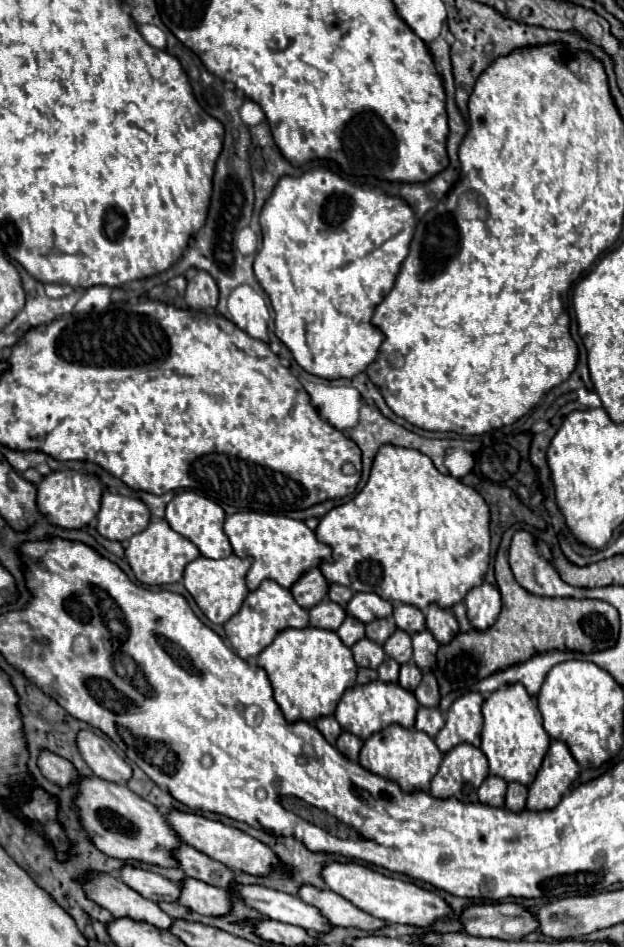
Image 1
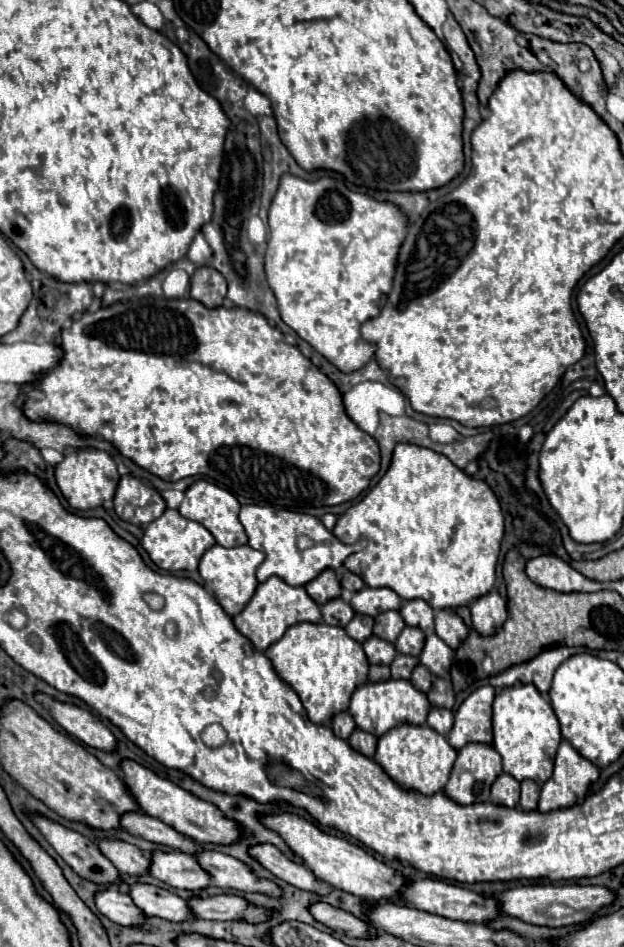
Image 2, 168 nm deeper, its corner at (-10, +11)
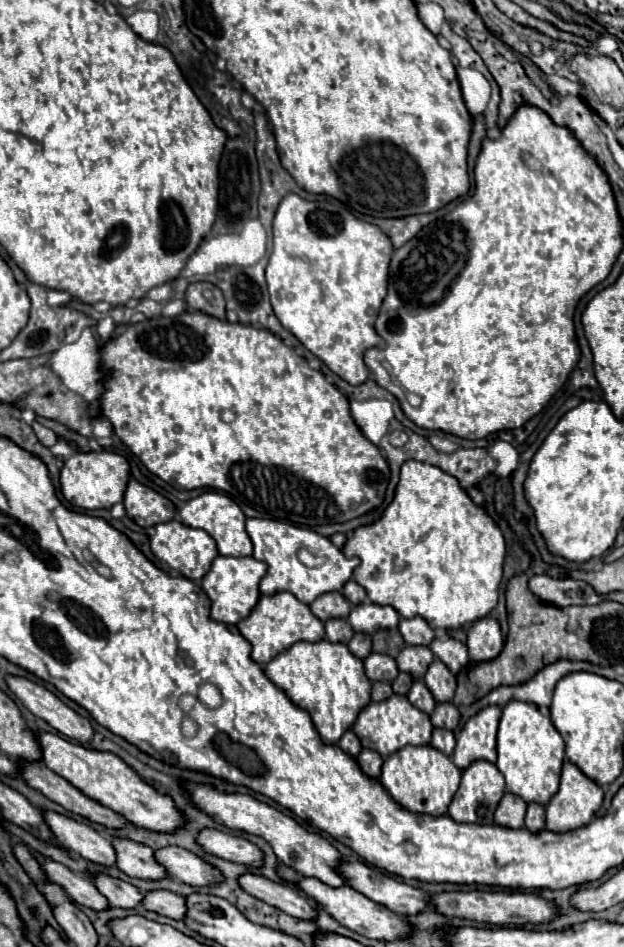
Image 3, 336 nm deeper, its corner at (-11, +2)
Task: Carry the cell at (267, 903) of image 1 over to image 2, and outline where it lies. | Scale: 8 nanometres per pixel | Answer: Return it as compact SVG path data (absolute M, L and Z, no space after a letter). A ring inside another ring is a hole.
M199 851L195 853L195 861L199 867L209 873L211 883L223 889L239 889L239 891L265 891L265 895L277 895L277 887L267 879L257 879L245 863L237 861L231 855L219 851Z

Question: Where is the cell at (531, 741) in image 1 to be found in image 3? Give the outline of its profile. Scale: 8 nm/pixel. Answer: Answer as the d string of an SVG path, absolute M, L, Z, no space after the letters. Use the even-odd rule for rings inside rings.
M510 700L502 708L496 750L496 766L506 778L508 792L524 798L526 802L538 804L546 804L558 792L558 780L564 762L564 740L554 728L552 720L544 716L534 704Z

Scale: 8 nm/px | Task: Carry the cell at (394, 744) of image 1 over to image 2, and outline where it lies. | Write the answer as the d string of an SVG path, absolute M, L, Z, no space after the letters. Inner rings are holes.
M399 725L379 737L377 753L373 759L401 789L435 795L443 791L457 759L457 751L443 735L437 735L437 731L433 731L429 725Z

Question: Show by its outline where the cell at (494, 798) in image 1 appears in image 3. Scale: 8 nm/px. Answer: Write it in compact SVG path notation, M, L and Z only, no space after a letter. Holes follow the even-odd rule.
M506 792L498 802L498 808L494 812L494 822L506 828L522 828L524 814L526 814L526 802L520 796Z

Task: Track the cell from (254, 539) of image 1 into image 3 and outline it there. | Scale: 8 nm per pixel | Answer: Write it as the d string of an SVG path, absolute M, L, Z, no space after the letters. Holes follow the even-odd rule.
M248 518L246 532L254 544L254 558L268 564L268 572L260 580L262 594L292 592L300 602L310 604L324 592L342 590L342 586L350 580L352 570L360 564L358 558L346 558L342 550L330 542L330 538L286 522Z

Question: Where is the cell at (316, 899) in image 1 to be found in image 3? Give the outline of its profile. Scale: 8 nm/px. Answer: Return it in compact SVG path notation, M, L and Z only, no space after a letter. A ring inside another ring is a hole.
M206 828L200 832L198 842L202 844L202 848L206 852L226 858L230 862L242 864L246 868L262 868L264 866L262 850L256 844L244 840L242 836L234 836L234 834Z

